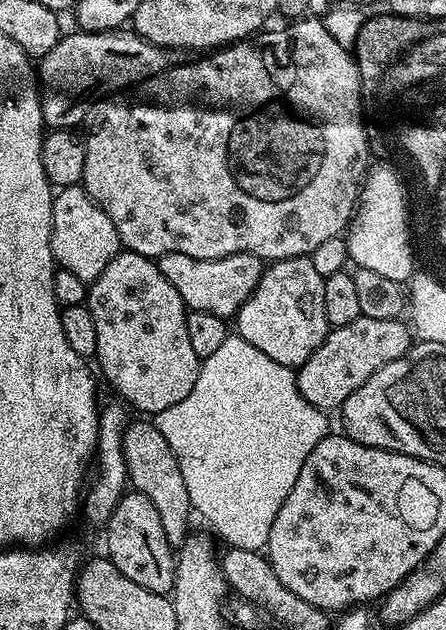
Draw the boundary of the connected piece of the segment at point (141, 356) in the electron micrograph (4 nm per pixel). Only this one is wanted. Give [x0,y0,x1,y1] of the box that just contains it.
[86,251,202,415]

